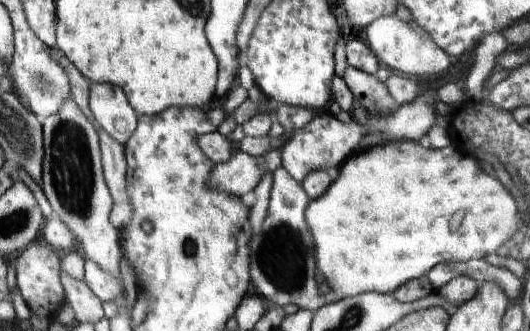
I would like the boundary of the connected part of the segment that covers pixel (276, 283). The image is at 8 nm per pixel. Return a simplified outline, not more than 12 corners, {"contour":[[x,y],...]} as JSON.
{"contour":[[282,166],[272,172],[251,280],[272,306],[314,313],[311,200]]}

